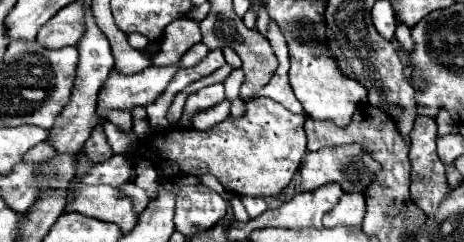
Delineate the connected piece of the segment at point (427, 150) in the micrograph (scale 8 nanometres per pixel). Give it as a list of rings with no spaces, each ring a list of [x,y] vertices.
[[[418,116],[414,122],[414,128],[410,132],[412,144],[410,144],[410,162],[412,162],[412,184],[410,184],[410,198],[416,202],[418,208],[426,212],[428,218],[432,218],[440,206],[440,202],[446,198],[448,184],[444,166],[436,154],[436,122],[428,116]]]

